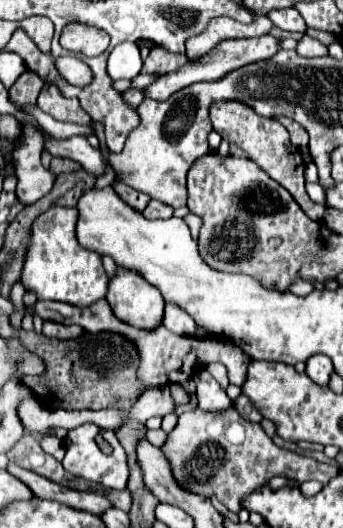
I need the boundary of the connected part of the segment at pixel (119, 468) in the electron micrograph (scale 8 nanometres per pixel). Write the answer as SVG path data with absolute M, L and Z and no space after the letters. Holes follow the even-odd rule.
M83 423L79 425L77 429L71 429L65 439L65 459L63 459L63 467L75 475L75 477L81 477L85 481L95 481L95 483L101 483L109 489L125 489L127 487L127 479L129 479L129 463L127 463L127 453L125 449L121 447L121 443L117 441L117 435L109 429L101 429L97 427L95 423ZM95 435L103 435L103 439L113 447L113 453L111 455L105 455L101 453L101 449L97 447L95 443Z

